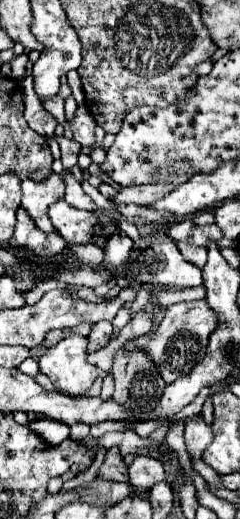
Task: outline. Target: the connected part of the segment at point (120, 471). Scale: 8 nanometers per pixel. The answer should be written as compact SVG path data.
M109 449L105 455L103 465L97 471L97 479L105 481L127 481L127 467L123 463L123 457L119 455L119 449Z

